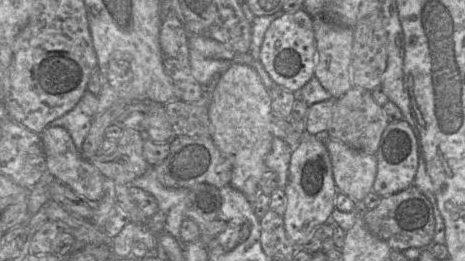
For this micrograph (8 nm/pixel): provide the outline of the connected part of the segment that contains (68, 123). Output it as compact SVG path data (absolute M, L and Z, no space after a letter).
M86 91L76 106L63 116L52 121L50 127L65 128L72 137L77 149L81 151L98 104L98 96Z

